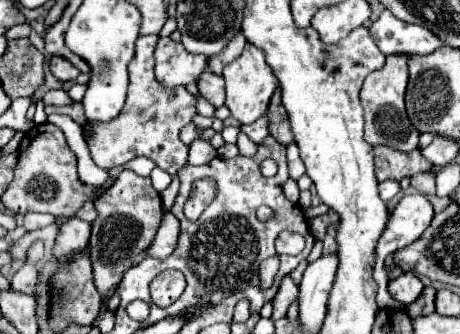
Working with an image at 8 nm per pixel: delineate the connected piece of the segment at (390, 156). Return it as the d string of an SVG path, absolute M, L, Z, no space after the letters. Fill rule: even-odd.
M378 145L374 147L374 155L376 155L374 161L376 161L378 181L386 181L386 179L402 181L404 177L412 177L414 173L421 172L423 169L424 158L418 149L410 153L398 153L396 149Z

